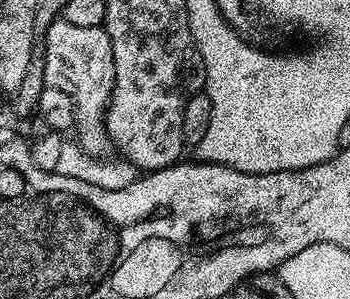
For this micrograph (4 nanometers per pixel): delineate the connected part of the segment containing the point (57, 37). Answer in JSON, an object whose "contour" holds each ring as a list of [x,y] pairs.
{"contour":[[[63,19],[56,20],[42,37],[42,58],[44,80],[47,88],[61,89],[70,95],[76,106],[76,125],[80,129],[78,144],[90,157],[103,158],[107,149],[113,148],[108,132],[104,130],[104,114],[108,112],[108,102],[112,100],[112,88],[116,86],[116,51],[108,30],[103,27],[78,27]]]}

